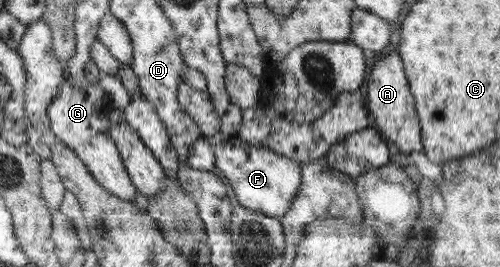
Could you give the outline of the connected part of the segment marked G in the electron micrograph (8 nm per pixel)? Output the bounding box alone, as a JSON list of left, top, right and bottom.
[47,77,137,201]

